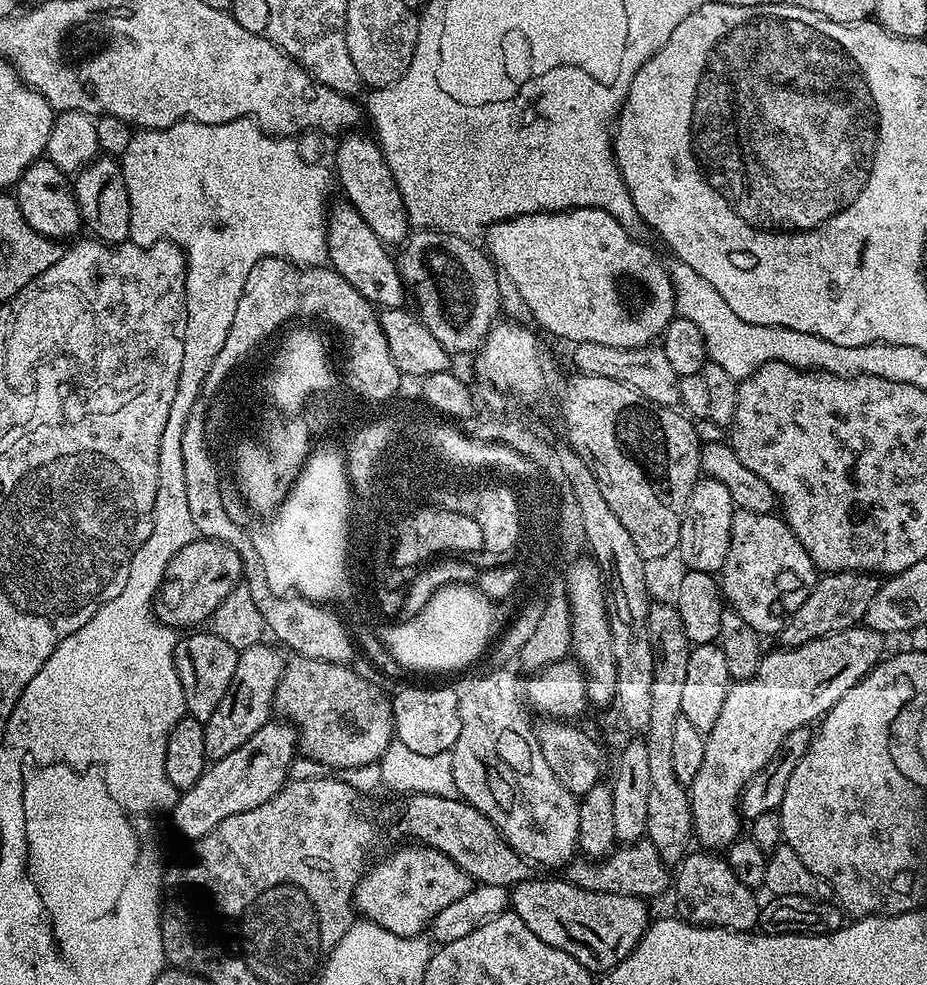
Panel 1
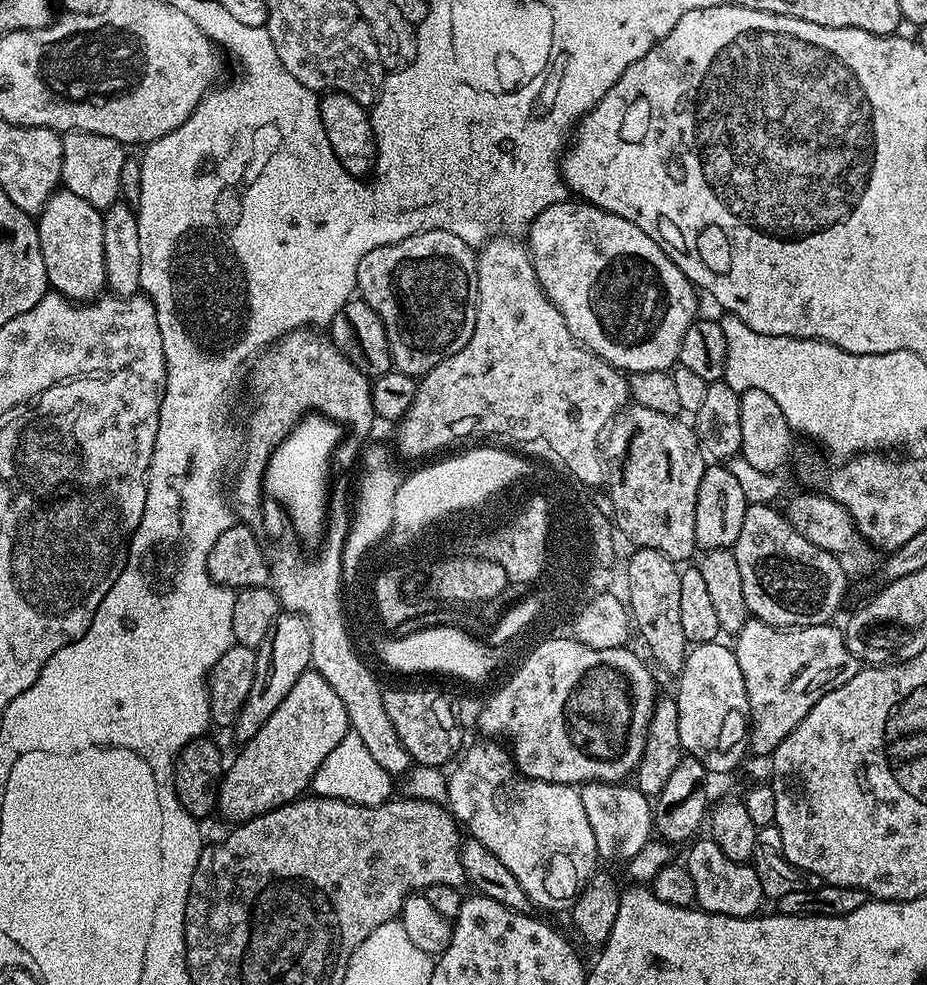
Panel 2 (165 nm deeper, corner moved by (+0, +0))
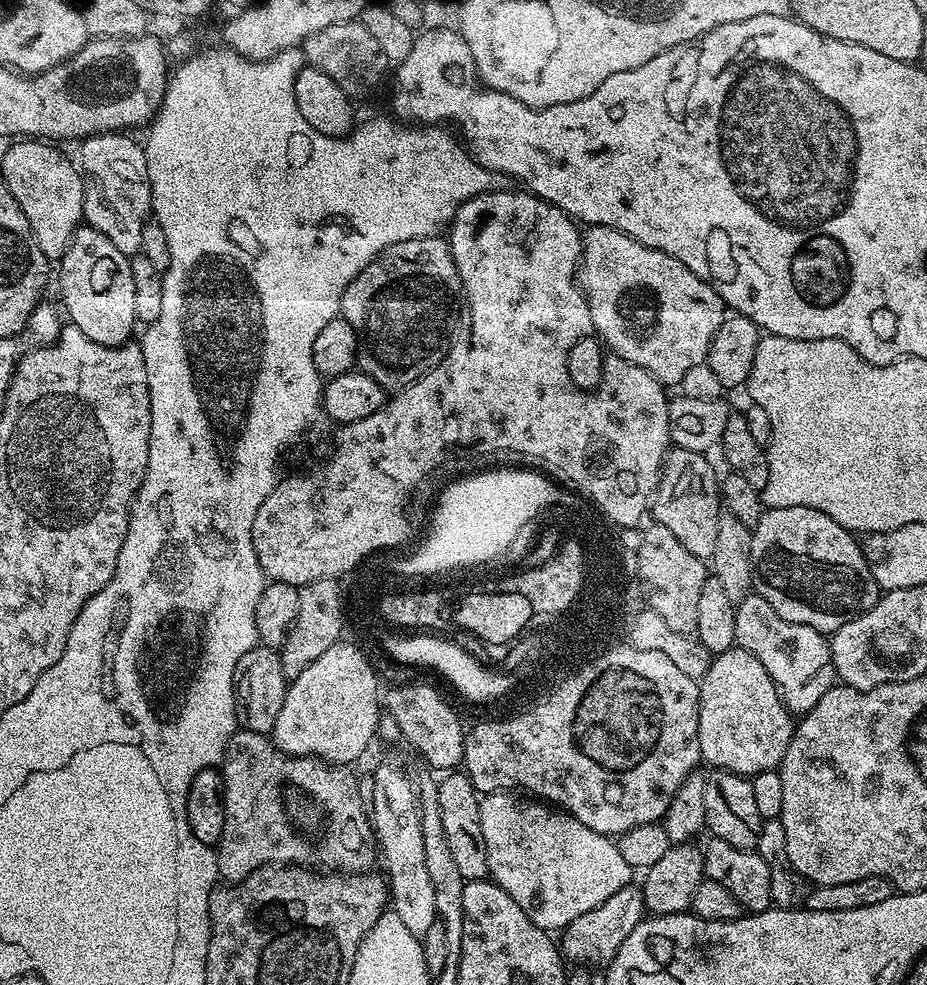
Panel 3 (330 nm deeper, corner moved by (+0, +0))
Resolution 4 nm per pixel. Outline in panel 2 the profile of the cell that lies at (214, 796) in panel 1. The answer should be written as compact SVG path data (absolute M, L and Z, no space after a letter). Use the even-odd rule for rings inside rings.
M313 670L303 672L298 682L290 686L290 694L282 698L278 710L274 710L274 714L266 718L266 722L252 735L252 739L243 745L244 749L237 754L236 761L227 765L224 779L220 781L219 815L224 815L231 822L243 822L297 799L303 793L300 791L313 783L322 762L349 731L346 706L334 692L334 687L330 686L321 673Z

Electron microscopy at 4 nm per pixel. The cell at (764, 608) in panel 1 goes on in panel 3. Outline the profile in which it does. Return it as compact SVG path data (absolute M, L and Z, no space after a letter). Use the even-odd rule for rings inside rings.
M786 506L768 508L760 515L760 521L752 529L752 586L755 595L766 598L774 610L786 622L810 626L825 634L838 631L843 624L860 615L865 608L874 606L878 599L878 587L869 574L861 545L853 533L842 527L834 518L814 510L810 506Z

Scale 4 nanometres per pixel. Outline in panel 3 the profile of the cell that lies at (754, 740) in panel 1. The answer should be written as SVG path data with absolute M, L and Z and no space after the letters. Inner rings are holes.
M749 594L746 599L739 601L736 604L734 630L736 644L762 662L789 712L809 712L818 698L834 687L837 675L829 637L810 626L786 622L786 618L782 618L778 610L766 602L766 598Z

